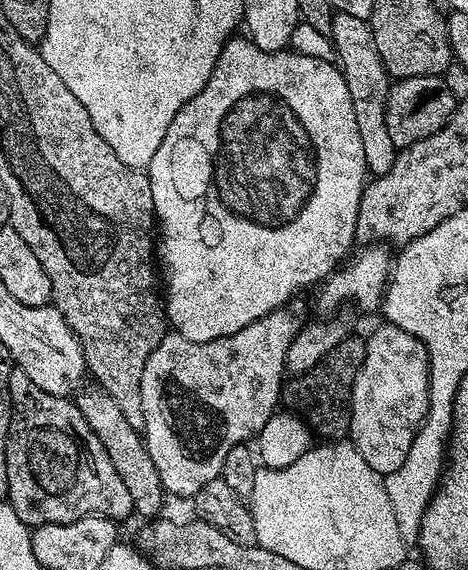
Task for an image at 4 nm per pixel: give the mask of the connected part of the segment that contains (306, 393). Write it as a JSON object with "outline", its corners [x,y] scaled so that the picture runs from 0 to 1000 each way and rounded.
{"outline":[[[741,589],[658,653],[622,661],[607,677],[607,705],[622,721],[688,772],[731,772],[748,753],[748,704],[761,674],[761,660],[778,639],[782,593]]]}

